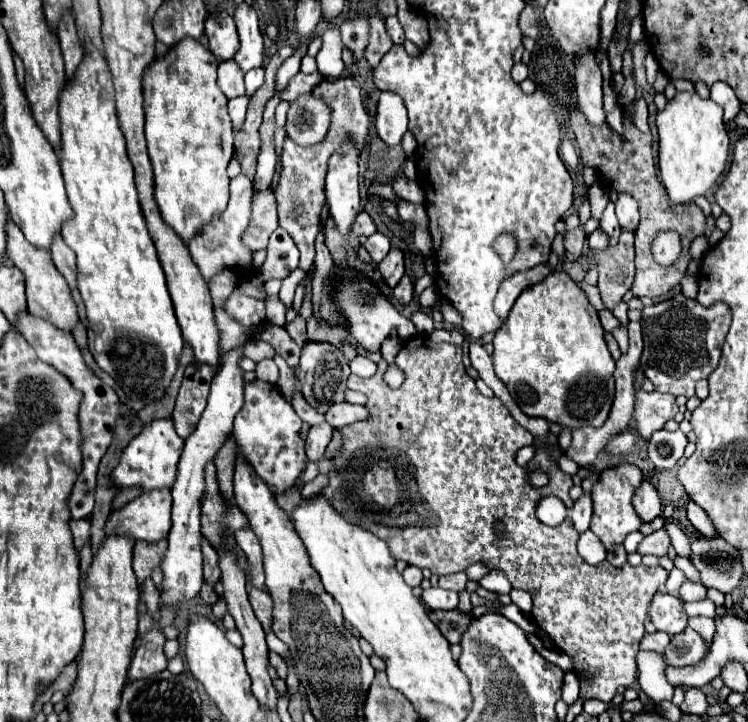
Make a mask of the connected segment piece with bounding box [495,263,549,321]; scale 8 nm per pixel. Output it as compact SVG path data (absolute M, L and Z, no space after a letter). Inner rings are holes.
M537 265L529 271L519 271L517 275L511 275L511 279L505 279L505 283L501 283L499 293L495 297L495 313L501 315L499 319L507 319L515 299L519 297L519 293L531 285L535 285L537 281L545 279L549 275L549 265Z

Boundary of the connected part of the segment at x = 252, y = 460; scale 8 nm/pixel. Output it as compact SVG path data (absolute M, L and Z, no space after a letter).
M247 381L245 383L245 403L239 411L235 423L233 423L233 435L235 441L249 465L255 469L255 473L265 479L269 489L279 495L285 493L295 485L299 475L305 469L305 451L303 451L303 439L299 437L301 431L301 419L293 411L293 407L285 401L285 397L279 393L279 389L265 381Z

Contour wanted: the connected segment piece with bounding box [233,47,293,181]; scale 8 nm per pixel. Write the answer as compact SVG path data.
M281 47L271 61L265 67L265 83L249 97L249 107L247 107L247 117L241 125L241 129L233 135L235 137L235 151L237 151L237 161L241 165L241 173L247 175L251 181L255 179L255 165L257 165L257 155L261 151L261 137L259 137L259 127L263 121L263 111L265 103L275 95L275 75L281 67L281 63L293 55L291 47Z

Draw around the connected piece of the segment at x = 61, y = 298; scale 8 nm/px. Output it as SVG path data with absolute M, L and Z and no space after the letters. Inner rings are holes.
M7 219L7 257L13 261L15 267L19 267L27 279L27 307L29 313L33 313L35 317L43 317L45 321L53 323L55 327L71 333L71 327L75 327L75 323L79 321L77 315L77 307L71 299L69 293L69 285L63 279L63 275L57 271L55 263L51 261L49 251L39 249L37 245L29 243L25 239L25 235L21 233L21 229L13 223L13 219Z

